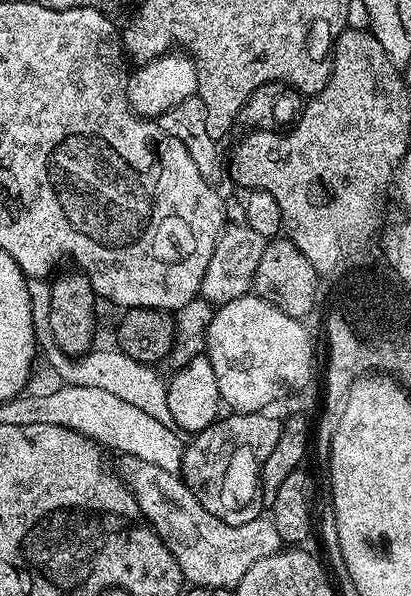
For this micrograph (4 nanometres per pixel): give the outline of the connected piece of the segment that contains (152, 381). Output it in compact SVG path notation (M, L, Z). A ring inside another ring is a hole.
M96 347L83 356L66 356L63 351L57 350L55 356L54 373L61 384L105 390L142 409L145 414L157 419L159 423L164 423L168 427L173 426L167 405L167 380L164 377L162 379L153 366L140 363L114 347L111 349Z

